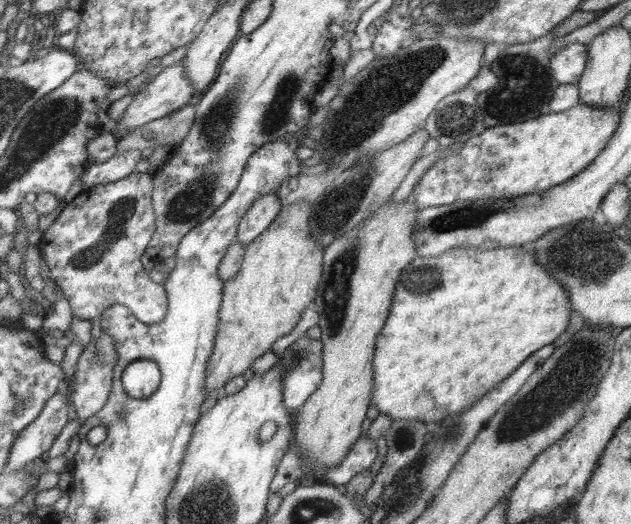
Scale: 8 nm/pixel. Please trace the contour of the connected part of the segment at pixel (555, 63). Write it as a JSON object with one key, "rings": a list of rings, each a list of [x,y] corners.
{"rings":[[[567,43],[549,57],[549,69],[558,84],[576,84],[587,61],[586,44]]]}

